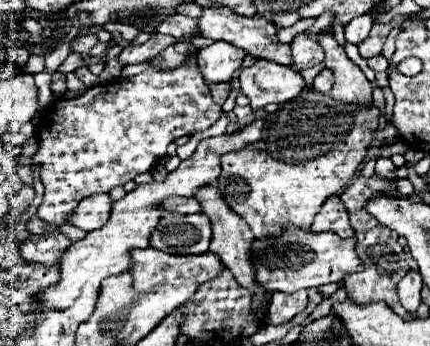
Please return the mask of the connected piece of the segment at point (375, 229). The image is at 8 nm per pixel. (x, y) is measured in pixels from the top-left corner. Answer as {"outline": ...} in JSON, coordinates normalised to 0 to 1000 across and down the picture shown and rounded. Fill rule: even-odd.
{"outline":[[[830,506],[821,517],[821,529],[812,529],[802,546],[798,546],[798,564],[788,558],[793,581],[802,587],[807,598],[807,616],[812,616],[812,639],[816,639],[816,656],[826,662],[826,691],[830,691],[830,708],[826,708],[826,725],[835,737],[835,749],[844,754],[849,777],[840,789],[812,789],[802,806],[798,806],[798,824],[807,835],[807,853],[816,853],[816,864],[826,864],[826,876],[835,882],[849,882],[849,876],[863,876],[863,870],[900,870],[900,882],[923,905],[933,910],[937,922],[956,922],[956,910],[947,910],[947,899],[933,887],[928,876],[928,858],[923,858],[923,818],[933,801],[942,801],[956,772],[942,760],[942,725],[937,714],[923,702],[923,673],[891,656],[867,621],[858,621],[849,610],[853,598],[853,581],[867,575],[872,564],[905,564],[905,569],[937,569],[919,529],[914,523],[900,523],[900,517],[886,517],[886,512],[844,512],[844,506]]]}

